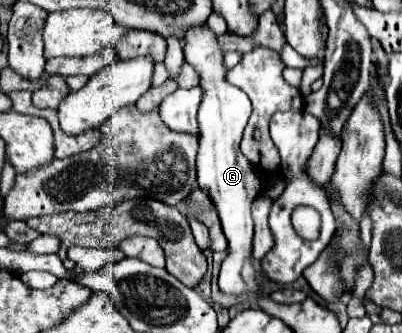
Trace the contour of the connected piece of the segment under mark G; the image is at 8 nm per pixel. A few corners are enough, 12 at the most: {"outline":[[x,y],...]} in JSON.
{"outline":[[204,23],[184,33],[200,75],[198,185],[218,209],[228,257],[218,285],[260,295],[250,207],[258,169],[242,155],[250,117]]}

